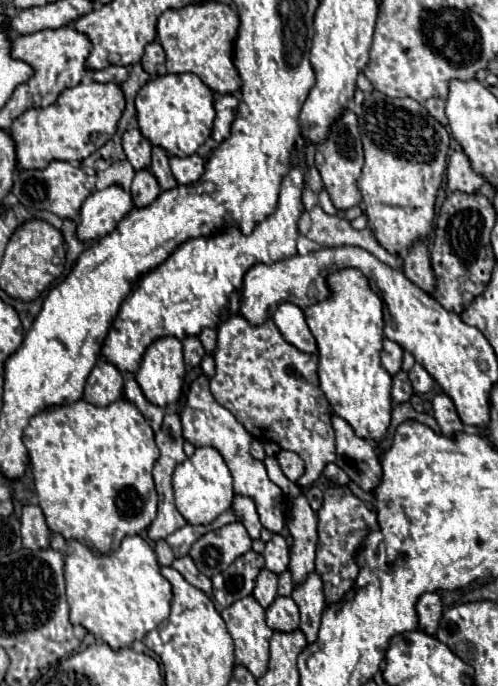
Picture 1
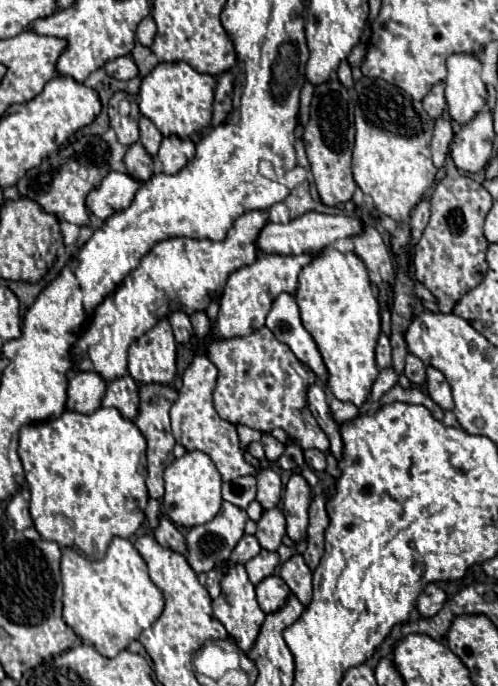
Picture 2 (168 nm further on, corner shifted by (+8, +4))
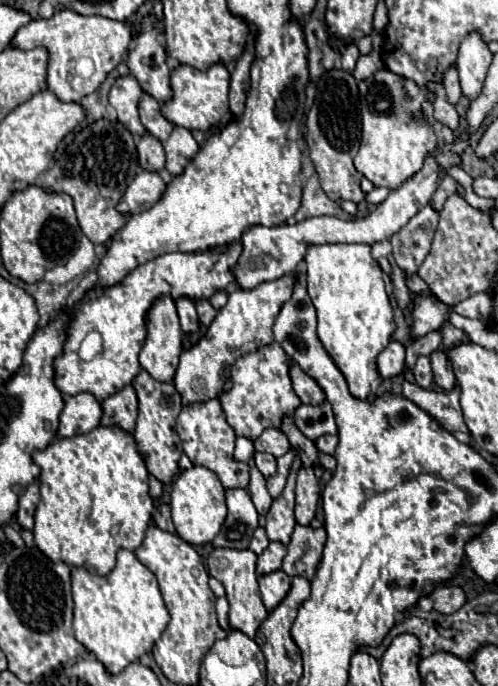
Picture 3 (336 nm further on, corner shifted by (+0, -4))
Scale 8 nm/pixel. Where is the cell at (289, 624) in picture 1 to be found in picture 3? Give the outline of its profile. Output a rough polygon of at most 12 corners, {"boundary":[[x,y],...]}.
{"boundary":[[283,571],[259,577],[263,605],[273,611],[291,589]]}

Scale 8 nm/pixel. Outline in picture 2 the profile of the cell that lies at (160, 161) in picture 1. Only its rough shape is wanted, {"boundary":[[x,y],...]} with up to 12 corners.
{"boundary":[[147,117],[139,119],[139,141],[155,157],[163,139]]}

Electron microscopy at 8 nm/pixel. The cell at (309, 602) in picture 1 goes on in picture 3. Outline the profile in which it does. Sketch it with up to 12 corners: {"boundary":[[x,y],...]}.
{"boundary":[[297,525],[283,571],[311,581],[321,561],[323,527]]}

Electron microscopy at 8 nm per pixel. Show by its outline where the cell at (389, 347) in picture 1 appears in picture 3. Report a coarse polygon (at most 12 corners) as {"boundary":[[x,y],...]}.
{"boundary":[[391,341],[377,357],[383,379],[401,375],[405,347]]}

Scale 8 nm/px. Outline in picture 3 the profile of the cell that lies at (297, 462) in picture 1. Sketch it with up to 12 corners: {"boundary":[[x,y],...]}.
{"boundary":[[265,429],[255,451],[281,457],[291,449],[279,429]]}

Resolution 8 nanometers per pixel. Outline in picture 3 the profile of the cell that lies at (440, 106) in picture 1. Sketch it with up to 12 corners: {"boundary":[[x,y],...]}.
{"boundary":[[455,67],[443,79],[445,95],[451,105],[461,97],[461,85]]}

